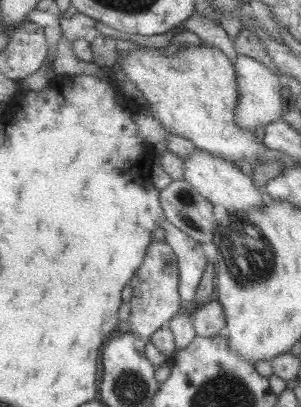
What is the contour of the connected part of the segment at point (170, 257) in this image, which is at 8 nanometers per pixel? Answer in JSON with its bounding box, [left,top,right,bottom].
[130,239,183,342]

